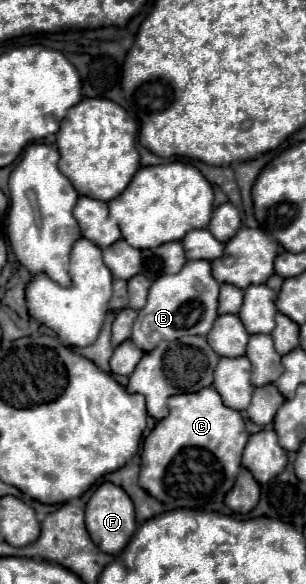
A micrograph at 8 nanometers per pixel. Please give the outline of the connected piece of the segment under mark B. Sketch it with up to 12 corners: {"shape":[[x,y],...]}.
{"shape":[[208,260],[156,278],[132,326],[150,352],[206,336],[218,316]]}

